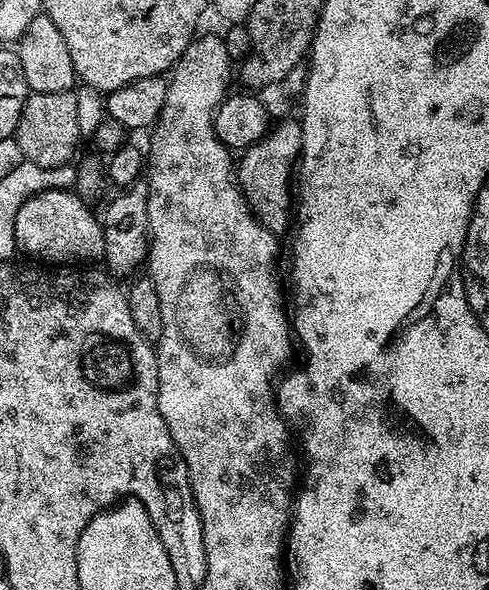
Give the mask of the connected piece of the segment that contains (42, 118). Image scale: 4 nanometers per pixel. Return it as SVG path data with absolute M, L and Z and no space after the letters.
M29 92L22 106L20 121L16 127L16 142L21 147L25 161L42 167L60 167L72 164L72 155L76 147L82 143L78 126L78 102L76 92L59 92L58 94L42 94Z

